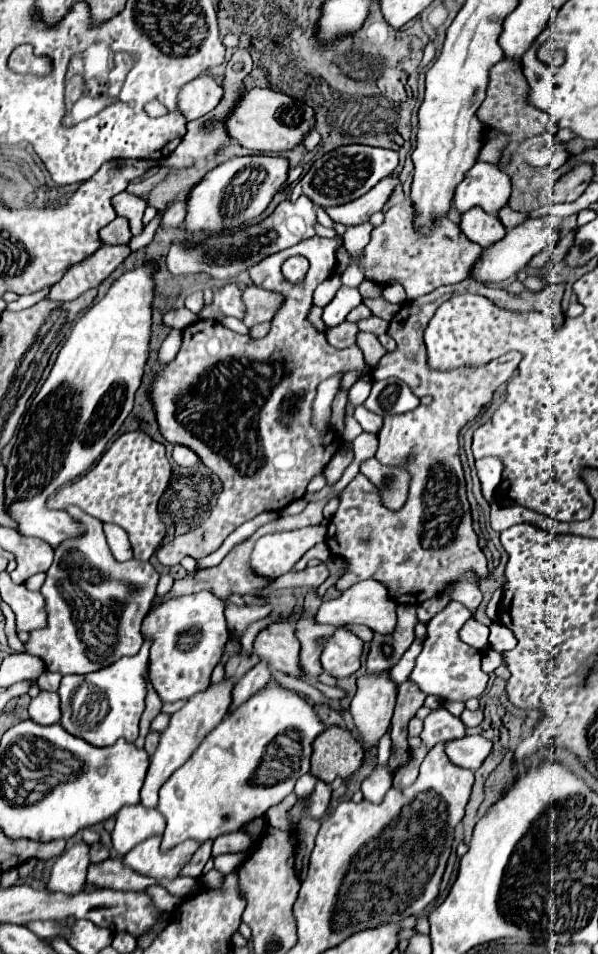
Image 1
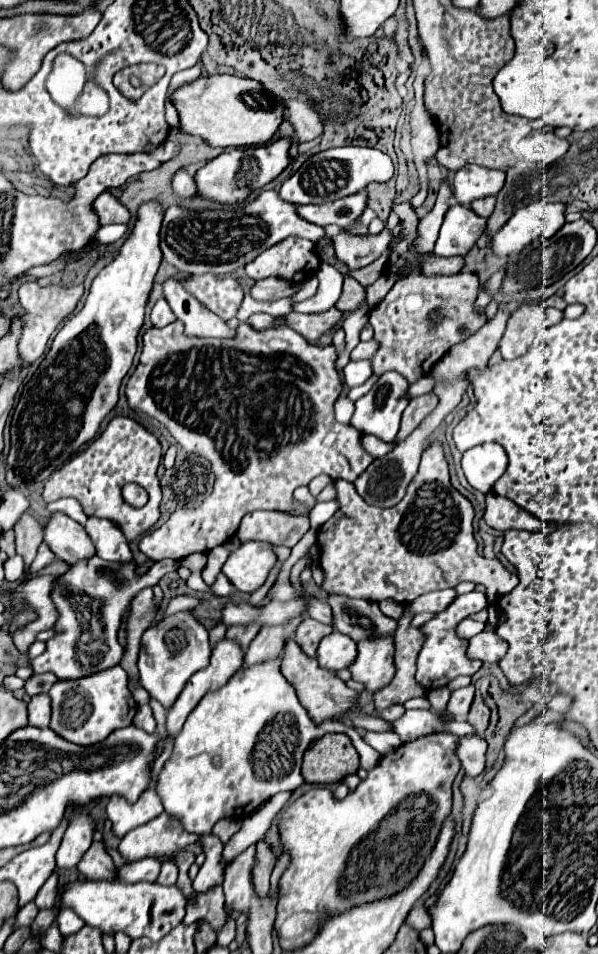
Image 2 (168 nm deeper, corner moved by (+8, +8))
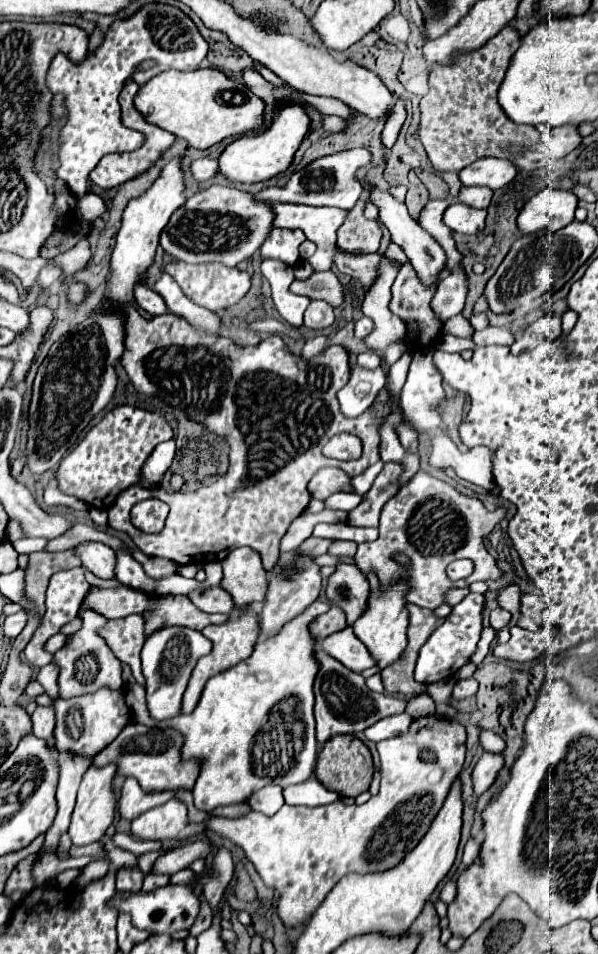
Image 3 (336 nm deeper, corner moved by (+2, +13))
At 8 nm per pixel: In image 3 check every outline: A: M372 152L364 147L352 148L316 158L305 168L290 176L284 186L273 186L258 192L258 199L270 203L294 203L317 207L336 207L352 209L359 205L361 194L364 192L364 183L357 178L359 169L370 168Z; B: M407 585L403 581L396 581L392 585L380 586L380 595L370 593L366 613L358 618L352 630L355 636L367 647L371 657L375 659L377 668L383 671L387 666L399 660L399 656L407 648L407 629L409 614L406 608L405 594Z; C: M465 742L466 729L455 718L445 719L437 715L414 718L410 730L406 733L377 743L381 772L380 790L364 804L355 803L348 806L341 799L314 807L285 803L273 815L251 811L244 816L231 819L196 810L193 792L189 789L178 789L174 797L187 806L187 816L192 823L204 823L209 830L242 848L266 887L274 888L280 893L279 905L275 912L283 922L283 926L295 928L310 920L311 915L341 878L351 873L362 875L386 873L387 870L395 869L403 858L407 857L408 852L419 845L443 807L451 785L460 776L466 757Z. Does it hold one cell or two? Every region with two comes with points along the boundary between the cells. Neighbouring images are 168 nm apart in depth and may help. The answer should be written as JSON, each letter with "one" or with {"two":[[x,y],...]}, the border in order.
{"A":"one","B":"one","C":"one"}

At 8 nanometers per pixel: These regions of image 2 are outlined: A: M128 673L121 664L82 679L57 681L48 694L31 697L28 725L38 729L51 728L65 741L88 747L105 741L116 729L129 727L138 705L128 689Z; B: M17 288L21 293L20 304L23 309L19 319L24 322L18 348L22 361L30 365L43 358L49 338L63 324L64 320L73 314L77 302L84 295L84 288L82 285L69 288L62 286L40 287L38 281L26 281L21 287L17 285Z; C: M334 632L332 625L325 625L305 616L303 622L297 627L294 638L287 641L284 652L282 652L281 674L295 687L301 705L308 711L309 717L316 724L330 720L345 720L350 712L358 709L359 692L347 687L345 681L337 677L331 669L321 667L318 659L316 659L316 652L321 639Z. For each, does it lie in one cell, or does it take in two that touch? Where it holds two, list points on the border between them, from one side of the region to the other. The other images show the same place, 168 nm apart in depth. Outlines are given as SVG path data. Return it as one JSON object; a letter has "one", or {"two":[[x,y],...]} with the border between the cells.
{"A":{"two":[[48,694],[51,707],[49,727]]},"B":"one","C":{"two":[[294,638],[296,644],[308,656],[315,658]]}}

